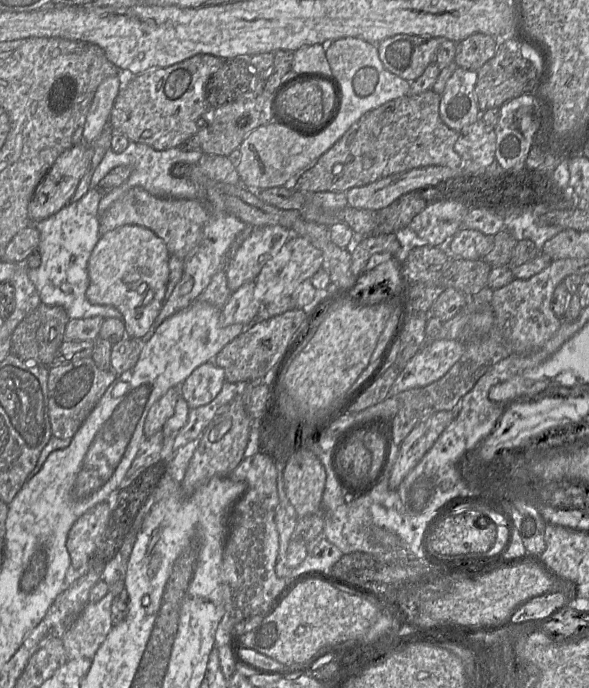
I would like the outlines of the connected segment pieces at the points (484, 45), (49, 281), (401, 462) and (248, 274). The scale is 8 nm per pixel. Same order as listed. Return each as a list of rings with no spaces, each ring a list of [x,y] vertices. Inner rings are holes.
[[[475,33],[457,43],[455,63],[457,67],[479,70],[497,51],[497,39],[491,35]]]
[[[96,187],[90,188],[77,202],[70,202],[50,217],[32,223],[40,233],[38,249],[41,253],[41,264],[36,269],[27,269],[27,274],[35,285],[41,302],[45,305],[61,306],[70,319],[96,316],[103,319],[122,319],[116,308],[95,305],[86,298],[89,286],[88,260],[101,237],[99,203],[102,195]]]
[[[443,410],[430,415],[412,429],[399,447],[398,458],[389,478],[391,490],[399,487],[452,421],[453,412]]]
[[[270,225],[253,227],[249,237],[226,263],[228,288],[231,293],[248,282],[254,282],[264,265],[291,238],[290,229]]]

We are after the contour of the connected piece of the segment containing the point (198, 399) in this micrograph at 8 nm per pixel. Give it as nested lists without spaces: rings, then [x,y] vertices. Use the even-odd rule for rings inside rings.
[[[207,362],[197,367],[179,386],[179,397],[181,396],[187,402],[190,409],[195,409],[213,401],[225,382],[224,370],[213,362]]]

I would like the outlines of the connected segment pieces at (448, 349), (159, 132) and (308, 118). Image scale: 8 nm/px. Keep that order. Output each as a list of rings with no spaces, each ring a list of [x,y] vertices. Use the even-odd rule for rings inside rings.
[[[428,340],[403,368],[389,396],[439,380],[461,358],[464,347],[465,343],[460,340]]]
[[[198,54],[183,62],[167,68],[155,68],[134,75],[122,85],[113,104],[109,127],[114,133],[125,135],[129,141],[146,144],[156,150],[168,150],[179,147],[185,140],[198,133],[213,108],[210,106],[205,87],[209,78],[221,67],[223,59],[209,55]]]
[[[325,81],[296,83],[283,91],[277,100],[280,114],[302,122],[319,123],[332,114],[335,94]]]

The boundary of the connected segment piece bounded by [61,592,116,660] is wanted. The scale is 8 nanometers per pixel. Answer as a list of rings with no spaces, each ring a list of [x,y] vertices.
[[[109,592],[97,602],[88,602],[61,638],[68,660],[92,660],[113,627],[111,606],[116,598]]]

